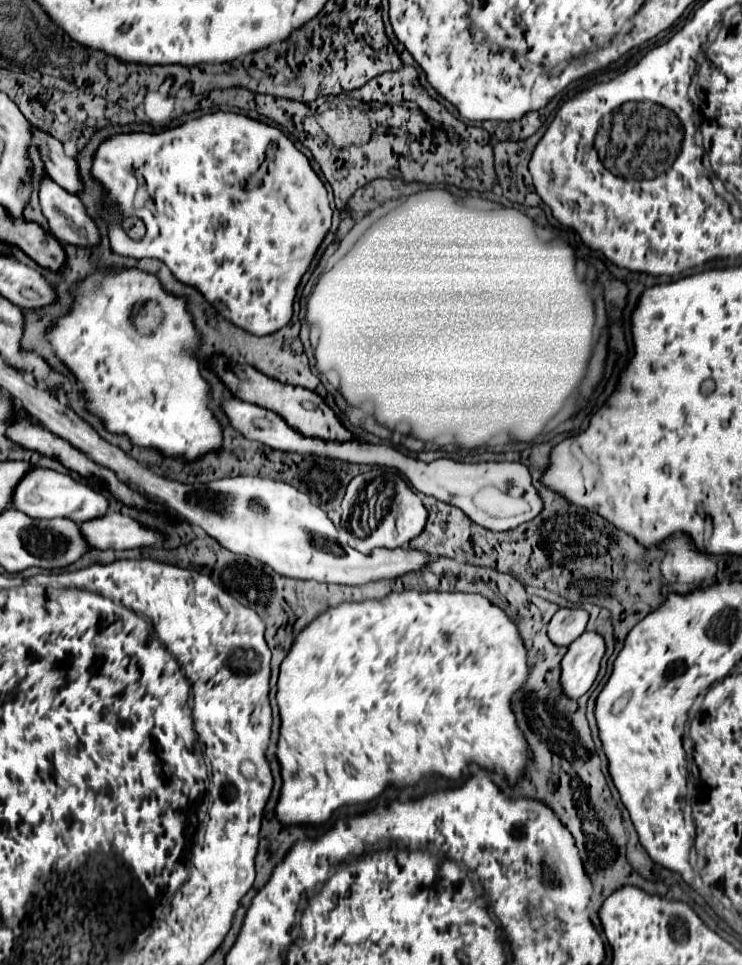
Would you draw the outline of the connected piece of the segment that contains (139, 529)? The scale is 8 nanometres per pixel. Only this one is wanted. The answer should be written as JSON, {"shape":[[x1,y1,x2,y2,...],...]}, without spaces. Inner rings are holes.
{"shape":[[115,512,79,524,79,532,83,540,97,550,127,550,163,542,163,534,147,530,133,518]]}

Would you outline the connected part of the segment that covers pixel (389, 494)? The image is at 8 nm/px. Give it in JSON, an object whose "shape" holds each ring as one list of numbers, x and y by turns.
{"shape":[[381,468,361,472,349,482,341,510,341,526,347,532,349,546,357,548,359,552,371,552,373,548,399,548,409,544,417,534,421,534,427,522,427,510,421,498,397,472,387,472]]}

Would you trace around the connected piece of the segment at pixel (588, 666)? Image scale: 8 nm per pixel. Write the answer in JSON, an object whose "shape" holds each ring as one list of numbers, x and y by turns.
{"shape":[[583,632,569,646,561,662,563,668,561,686,567,696,581,698,593,688,599,676,603,656,605,656,605,638,597,632]]}

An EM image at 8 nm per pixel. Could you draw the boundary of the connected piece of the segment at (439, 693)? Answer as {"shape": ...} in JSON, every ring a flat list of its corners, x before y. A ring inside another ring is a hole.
{"shape":[[403,590,391,592,383,600,365,600,365,602,343,602,339,606,327,608,323,614,313,618,293,640,289,654,281,662,279,682,277,682,277,704,281,712,281,734,277,740,277,758,281,764,281,794,275,806,275,820,287,826,323,826,337,808,341,806,357,806,379,798,387,788,405,788,415,786,429,774,459,780,463,770,470,763,477,762,487,772,499,774,509,786,515,786,519,778,525,776,529,762,533,760,531,746,525,740,523,730,517,724,517,716,513,712,513,696,525,690,529,680,529,660,527,650,521,640,517,624,495,604,491,604,485,596,465,594,465,592,417,592]]}

